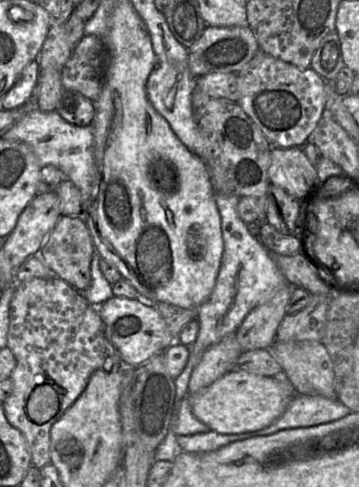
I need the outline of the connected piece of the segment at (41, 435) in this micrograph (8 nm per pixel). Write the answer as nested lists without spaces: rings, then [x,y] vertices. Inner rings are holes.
[[[55,275],[17,283],[10,302],[9,319],[7,347],[15,356],[16,366],[10,376],[12,393],[2,405],[8,422],[24,436],[32,465],[41,469],[51,461],[52,426],[80,397],[91,375],[99,369],[117,371],[124,368],[124,364],[106,337],[98,308]],[[43,384],[50,384],[59,393],[60,407],[48,422],[36,424],[28,417],[26,405],[33,390]]]

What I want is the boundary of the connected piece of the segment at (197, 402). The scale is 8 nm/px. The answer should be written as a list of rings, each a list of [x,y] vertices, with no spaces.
[[[230,370],[208,387],[189,393],[192,412],[211,430],[220,434],[240,434],[261,430],[277,420],[295,393],[290,381],[261,376],[242,370]]]

